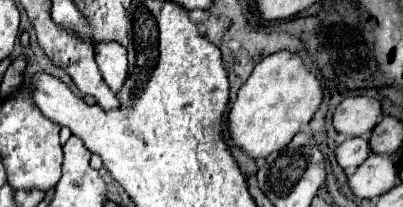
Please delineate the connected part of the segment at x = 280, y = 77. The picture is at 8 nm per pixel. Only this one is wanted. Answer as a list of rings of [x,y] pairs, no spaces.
[[[276,52],[266,56],[248,80],[238,90],[236,102],[226,114],[226,124],[234,146],[246,152],[248,158],[266,158],[284,148],[308,122],[322,102],[320,80],[310,72],[304,62],[292,52]]]

